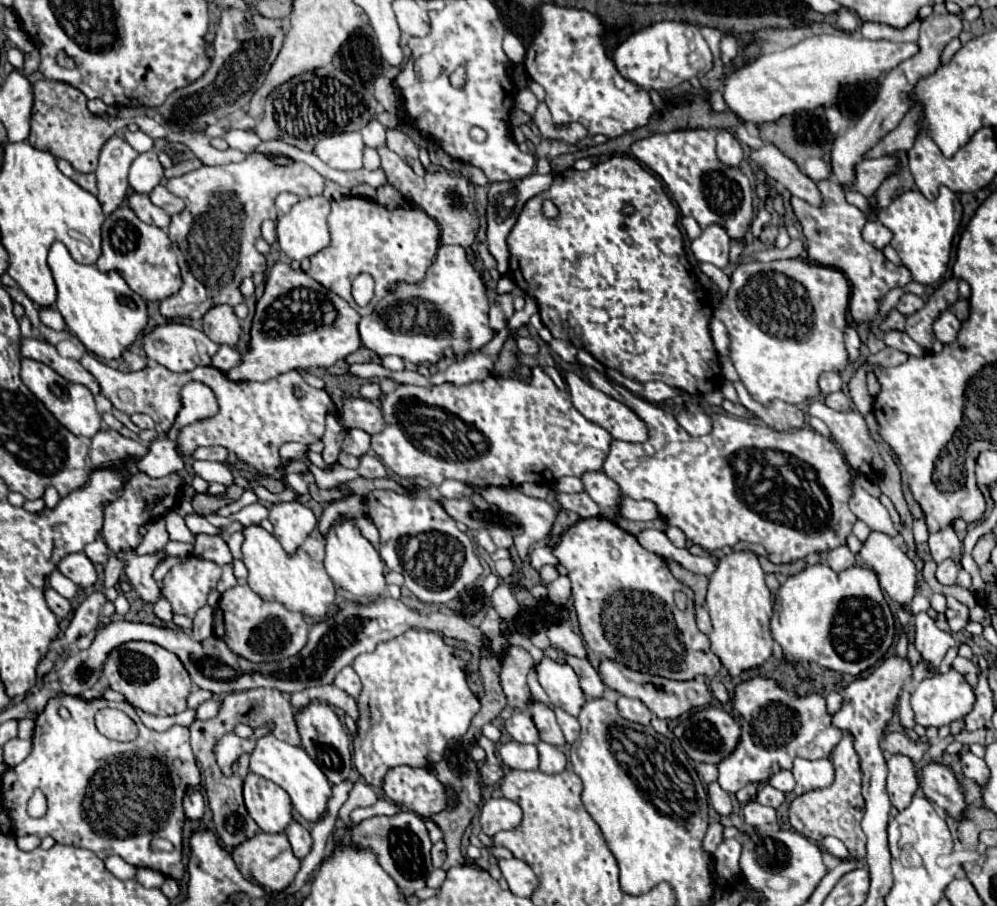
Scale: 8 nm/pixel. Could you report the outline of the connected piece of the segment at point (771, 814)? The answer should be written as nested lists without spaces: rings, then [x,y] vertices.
[[[749,801],[743,807],[743,815],[745,815],[745,823],[749,823],[751,827],[761,827],[761,825],[777,821],[775,809],[773,807],[765,807],[765,805],[757,803],[757,801]]]

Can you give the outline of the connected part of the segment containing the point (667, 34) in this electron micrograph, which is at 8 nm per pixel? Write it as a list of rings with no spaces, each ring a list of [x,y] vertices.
[[[661,21],[631,35],[613,51],[613,63],[627,79],[633,79],[643,89],[671,89],[695,77],[699,71],[713,67],[713,55],[705,43],[701,29],[685,22]]]

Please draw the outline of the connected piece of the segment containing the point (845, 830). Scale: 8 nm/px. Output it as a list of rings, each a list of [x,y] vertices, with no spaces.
[[[843,733],[839,745],[833,749],[831,761],[835,765],[835,781],[825,789],[813,789],[797,799],[793,799],[789,807],[789,821],[793,829],[805,835],[811,841],[821,843],[823,837],[833,835],[841,839],[851,857],[863,859],[865,857],[865,833],[861,829],[861,819],[865,813],[865,799],[861,795],[861,765],[859,755],[853,749],[853,735]]]

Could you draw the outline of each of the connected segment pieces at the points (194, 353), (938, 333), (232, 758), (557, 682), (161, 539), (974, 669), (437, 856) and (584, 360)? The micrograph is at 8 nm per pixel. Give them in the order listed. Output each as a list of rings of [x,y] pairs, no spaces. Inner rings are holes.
[[[171,321],[171,323],[155,327],[149,335],[145,335],[143,337],[143,349],[145,349],[149,359],[165,365],[171,371],[185,373],[185,371],[191,371],[193,367],[199,367],[199,365],[211,365],[211,359],[219,351],[219,345],[213,343],[203,331],[193,329],[191,325]]]
[[[947,309],[943,311],[937,321],[933,323],[933,331],[935,331],[935,337],[941,341],[941,343],[953,343],[953,339],[957,339],[957,331],[959,331],[961,323],[957,321],[957,317]]]
[[[267,723],[267,725],[261,725],[257,729],[253,729],[253,735],[249,739],[241,739],[233,733],[227,733],[223,735],[215,747],[213,747],[213,753],[215,753],[215,759],[217,759],[217,765],[221,771],[225,771],[225,775],[231,773],[231,765],[243,755],[243,753],[251,753],[255,749],[255,743],[257,739],[261,739],[263,735],[271,733],[273,731],[273,725]]]
[[[543,659],[537,665],[537,677],[555,707],[561,707],[573,717],[579,715],[587,699],[579,687],[579,677],[569,665],[559,665],[551,659]]]
[[[157,519],[157,521],[153,521],[153,523],[147,523],[145,529],[147,529],[147,535],[143,537],[141,545],[135,549],[137,555],[153,553],[153,551],[161,549],[161,547],[169,541],[169,535],[167,535],[167,531],[165,531],[165,521],[163,521],[163,519]]]
[[[957,657],[955,661],[953,661],[953,669],[957,669],[967,681],[969,681],[969,685],[977,685],[977,675],[979,675],[979,667],[973,663],[973,661],[969,661],[969,659],[965,659],[965,657]]]
[[[439,841],[439,843],[433,845],[433,849],[431,849],[431,861],[433,861],[433,867],[437,867],[437,869],[445,861],[445,843],[443,841]]]
[[[579,349],[577,353],[577,360],[586,367],[597,369],[597,371],[601,371],[602,373],[605,371],[604,365],[595,360],[593,356],[584,349]]]

